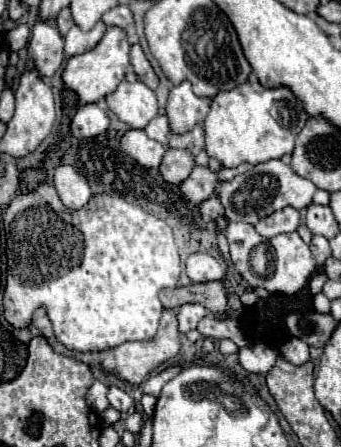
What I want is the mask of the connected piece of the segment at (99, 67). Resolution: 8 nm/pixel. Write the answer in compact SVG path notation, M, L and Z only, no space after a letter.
M108 27L104 37L100 39L100 43L82 53L82 55L74 55L68 59L66 69L64 69L64 83L68 89L76 91L80 97L80 103L98 103L100 99L104 99L108 93L112 93L118 83L124 79L126 69L130 65L130 41L124 29L120 27Z

